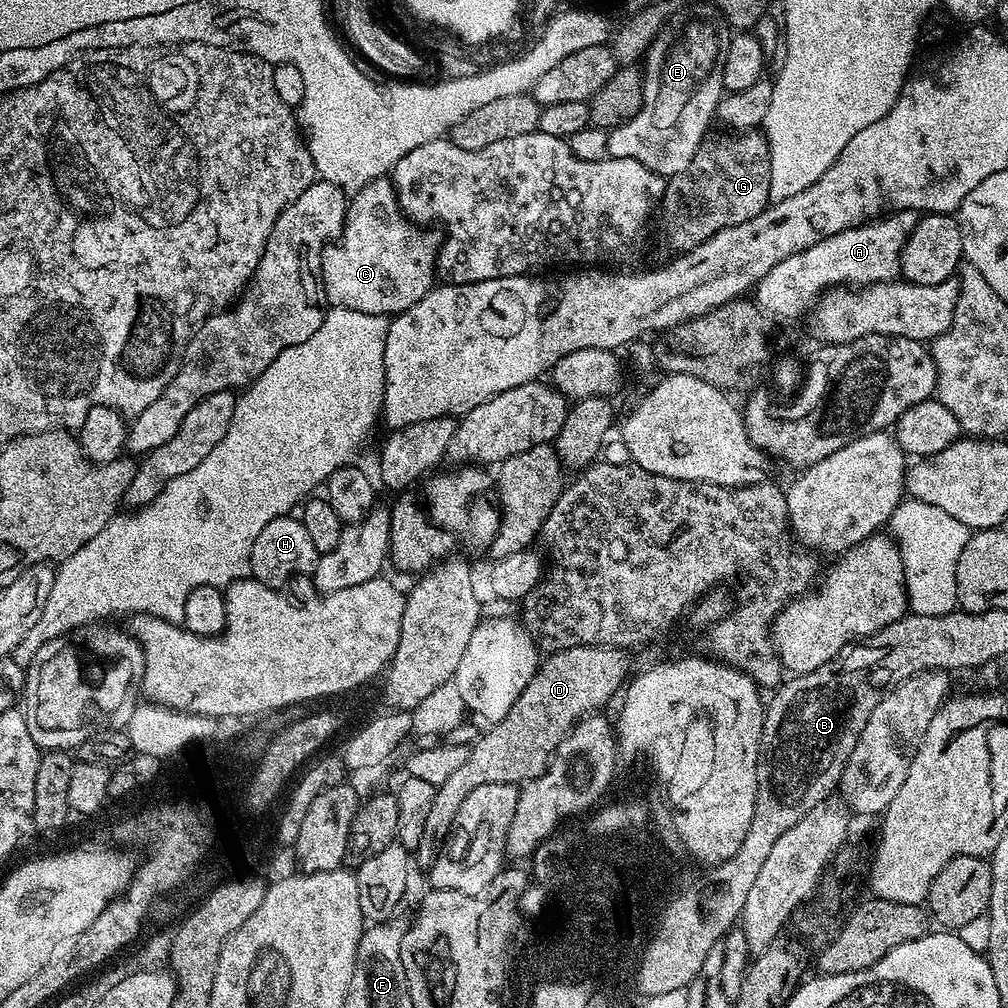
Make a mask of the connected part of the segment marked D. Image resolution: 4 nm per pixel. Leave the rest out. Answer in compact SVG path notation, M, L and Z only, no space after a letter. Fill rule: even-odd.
M578 646L561 652L553 652L548 661L541 663L536 676L530 678L526 690L510 706L506 718L495 721L488 733L486 731L469 747L466 762L459 770L454 770L446 782L436 785L434 803L430 814L426 814L426 830L422 830L422 842L414 850L414 860L431 869L436 857L441 855L442 845L452 831L458 806L478 786L487 784L523 785L538 778L548 769L552 755L576 721L595 713L616 691L625 687L624 675L628 672L628 660L623 648L591 648Z

